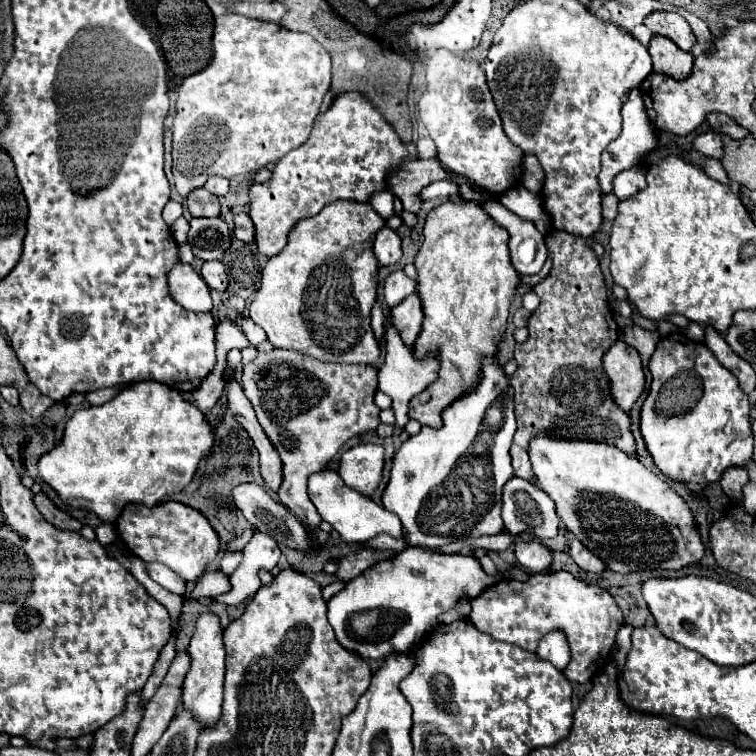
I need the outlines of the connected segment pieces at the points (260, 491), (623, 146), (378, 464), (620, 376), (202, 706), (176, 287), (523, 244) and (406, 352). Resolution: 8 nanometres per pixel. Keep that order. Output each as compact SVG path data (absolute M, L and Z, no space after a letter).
M255 483L237 485L233 489L233 499L235 499L235 505L239 507L239 511L245 515L245 519L257 531L271 535L279 545L285 545L285 547L291 547L291 549L297 549L297 551L309 551L311 549L311 539L309 539L303 523L289 509L285 509L281 503L277 503L263 487L259 487Z
M633 89L621 109L621 115L623 115L623 131L617 139L613 139L609 143L609 147L603 151L601 155L601 173L597 177L599 185L601 185L601 191L607 195L613 191L613 177L633 165L639 165L657 145L657 133L655 129L651 127L649 119L647 119L647 113L645 113L645 105L641 101L641 95L637 89Z
M359 443L345 451L339 461L339 475L345 485L363 495L371 495L383 477L385 449L373 443Z
M617 341L603 357L603 367L611 379L611 393L623 411L629 411L645 389L645 373L637 349Z
M201 613L195 623L195 633L189 641L187 653L191 657L191 669L183 683L183 707L195 711L195 717L203 727L213 725L221 715L223 701L223 675L225 675L225 649L223 627L215 613Z
M177 263L167 273L167 285L169 285L171 299L175 299L175 303L179 303L181 307L189 311L211 311L213 309L209 287L203 281L203 277L193 271L191 265Z
M495 199L481 203L481 207L509 231L509 255L515 271L519 275L539 273L547 259L547 247L545 237L537 231L537 227L527 223L527 219L519 219L519 215L507 211L507 207Z
M391 317L387 319L385 323L385 361L379 369L379 391L387 393L391 399L393 399L393 411L395 411L395 425L397 427L405 427L409 417L407 417L407 411L409 411L409 399L415 397L417 393L421 393L425 387L429 387L435 379L437 379L437 371L439 371L439 359L435 353L429 353L425 359L415 359L415 349L413 345L407 345L399 331L393 327L391 323Z

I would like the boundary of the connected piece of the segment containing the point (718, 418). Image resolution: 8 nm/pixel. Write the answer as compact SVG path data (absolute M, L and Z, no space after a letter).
M681 331L661 337L651 357L649 371L653 375L653 383L641 409L641 433L649 453L653 455L655 465L667 477L683 483L707 485L711 481L719 481L721 473L727 467L745 467L747 461L751 461L753 435L749 419L749 397L739 389L737 379L715 359L715 355L707 349L705 343L691 341Z

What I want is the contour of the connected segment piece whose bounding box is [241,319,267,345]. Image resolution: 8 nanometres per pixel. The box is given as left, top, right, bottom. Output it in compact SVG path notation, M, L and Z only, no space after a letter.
M243 319L243 323L241 323L241 329L243 329L243 333L247 335L247 339L249 339L249 343L253 343L253 345L259 345L261 341L265 341L267 337L265 337L265 333L251 321L251 319Z

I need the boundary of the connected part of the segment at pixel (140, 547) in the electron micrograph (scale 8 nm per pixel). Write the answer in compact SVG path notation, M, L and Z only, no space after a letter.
M165 501L155 507L143 507L135 503L127 505L117 519L115 529L133 555L145 563L159 561L185 581L197 581L205 573L207 563L211 563L219 551L219 537L209 525L207 517L177 501Z

